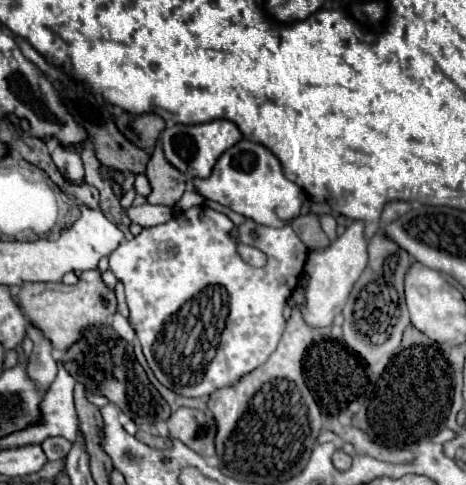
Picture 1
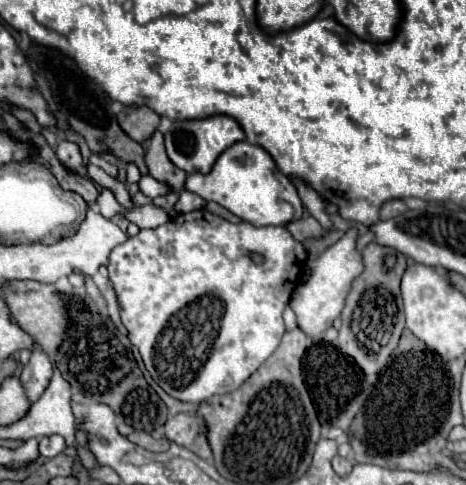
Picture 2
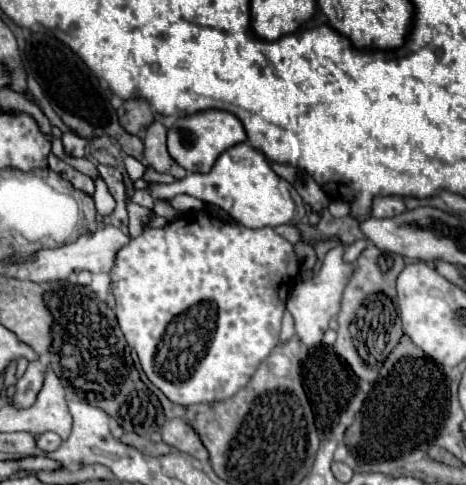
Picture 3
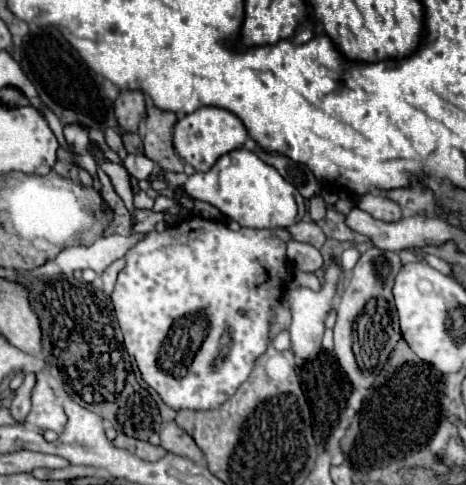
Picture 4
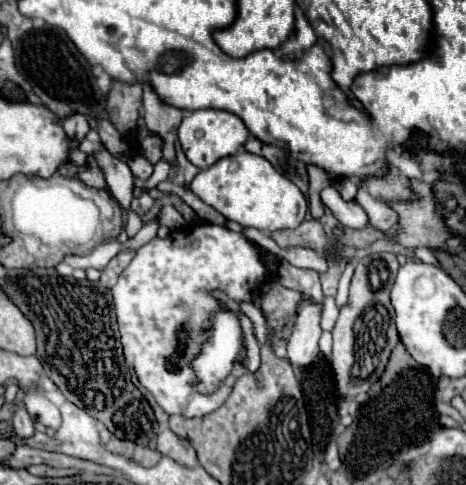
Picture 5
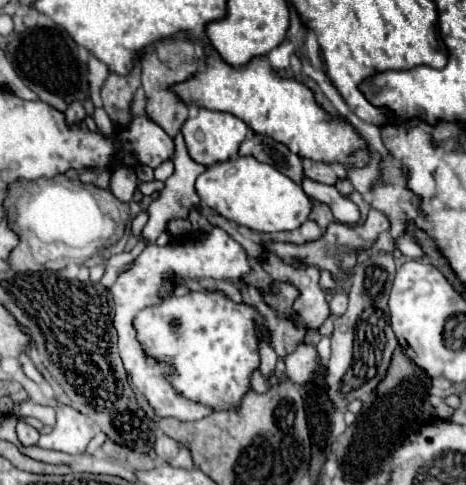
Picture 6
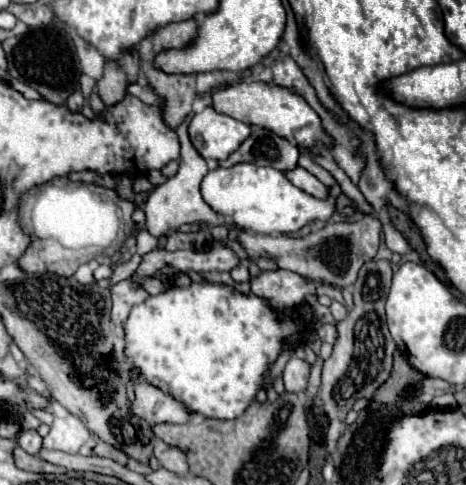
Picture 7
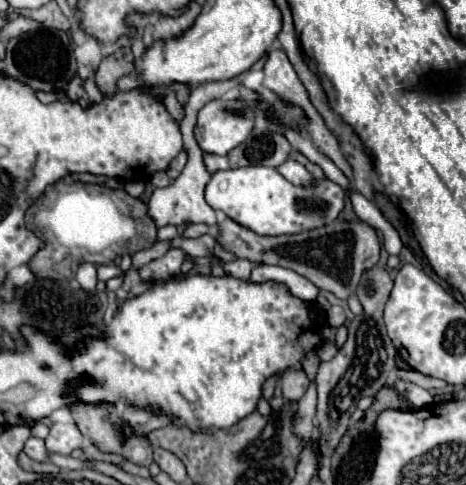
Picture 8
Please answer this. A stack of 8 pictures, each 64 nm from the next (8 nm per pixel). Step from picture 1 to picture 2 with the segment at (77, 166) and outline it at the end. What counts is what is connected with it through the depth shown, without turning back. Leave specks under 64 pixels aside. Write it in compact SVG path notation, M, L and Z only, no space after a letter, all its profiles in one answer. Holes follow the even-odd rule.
M62 140L58 144L58 150L56 150L56 156L60 158L62 164L66 164L70 170L78 170L82 164L84 164L84 158L80 154L80 148L76 142L70 142L70 140Z

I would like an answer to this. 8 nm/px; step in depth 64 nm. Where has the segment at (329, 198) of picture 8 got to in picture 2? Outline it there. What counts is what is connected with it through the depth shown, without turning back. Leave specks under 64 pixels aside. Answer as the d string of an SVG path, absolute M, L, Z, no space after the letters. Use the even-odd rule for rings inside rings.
M246 140L236 142L232 148L224 150L212 172L190 174L184 182L184 190L198 194L204 200L218 202L252 226L286 226L288 222L302 218L304 210L296 188L276 168L272 156L264 148L252 146ZM142 176L140 178L140 190L150 198L164 196L164 192L168 192L168 188L164 188L164 184L160 184L158 180L152 180L152 176Z

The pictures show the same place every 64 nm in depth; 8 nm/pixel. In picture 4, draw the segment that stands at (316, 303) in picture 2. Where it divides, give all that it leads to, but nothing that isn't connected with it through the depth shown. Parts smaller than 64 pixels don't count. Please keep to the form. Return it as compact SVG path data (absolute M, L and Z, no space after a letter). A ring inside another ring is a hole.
M330 266L326 270L326 284L320 288L320 292L312 292L308 288L296 288L296 290L288 292L288 300L290 300L290 306L292 306L292 324L290 324L290 330L288 330L290 340L292 340L290 350L298 360L312 360L322 350L320 340L322 340L322 334L324 334L324 318L326 318L328 310L334 306L338 274L340 274L340 268Z

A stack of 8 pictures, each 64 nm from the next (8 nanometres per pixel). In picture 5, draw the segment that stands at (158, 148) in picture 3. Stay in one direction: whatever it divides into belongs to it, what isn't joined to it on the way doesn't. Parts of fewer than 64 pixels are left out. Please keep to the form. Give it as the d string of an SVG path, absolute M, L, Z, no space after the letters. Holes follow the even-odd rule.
M144 82L144 122L148 130L160 134L164 138L164 158L174 164L174 142L176 142L176 128L184 116L184 110L166 104L152 88L150 82Z

